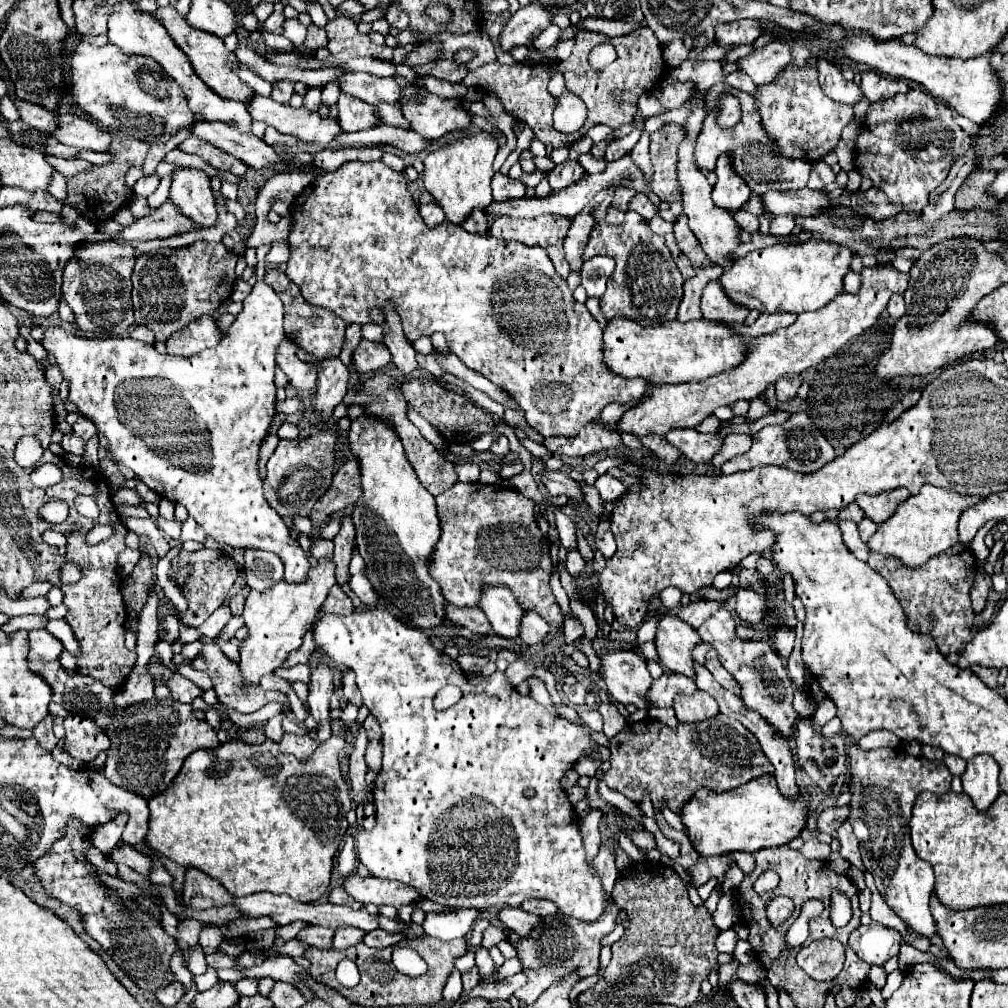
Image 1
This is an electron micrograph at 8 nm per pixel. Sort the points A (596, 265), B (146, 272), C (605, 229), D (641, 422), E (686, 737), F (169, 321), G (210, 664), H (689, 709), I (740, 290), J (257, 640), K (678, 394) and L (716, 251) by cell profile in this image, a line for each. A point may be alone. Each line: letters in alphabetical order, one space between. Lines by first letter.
A
B F
C
D K
E
G
H
I
J
L

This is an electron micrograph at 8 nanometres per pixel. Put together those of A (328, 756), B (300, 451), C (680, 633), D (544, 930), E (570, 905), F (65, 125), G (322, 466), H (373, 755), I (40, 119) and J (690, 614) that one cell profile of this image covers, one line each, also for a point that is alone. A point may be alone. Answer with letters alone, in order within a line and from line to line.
A
B G
C
D
E
F
H
I
J

